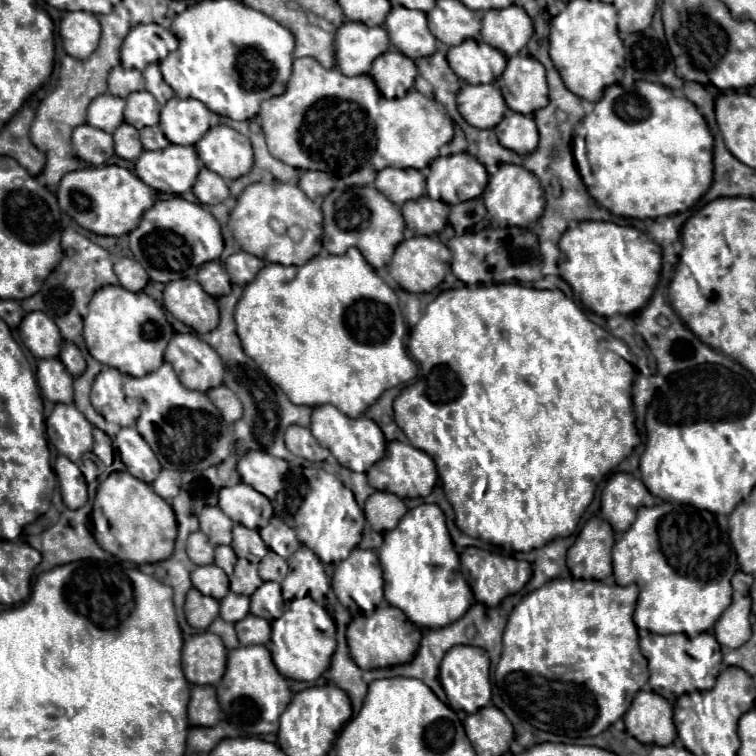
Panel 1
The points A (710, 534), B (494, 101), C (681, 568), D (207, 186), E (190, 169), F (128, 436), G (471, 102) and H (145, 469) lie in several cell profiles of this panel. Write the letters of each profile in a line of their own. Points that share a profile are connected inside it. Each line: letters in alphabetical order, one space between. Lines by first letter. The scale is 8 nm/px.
A C
B G
D
E
F H

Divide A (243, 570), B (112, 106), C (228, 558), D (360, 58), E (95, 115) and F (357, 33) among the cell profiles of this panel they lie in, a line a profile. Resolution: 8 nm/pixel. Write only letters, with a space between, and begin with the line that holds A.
A
B E
C
D F

